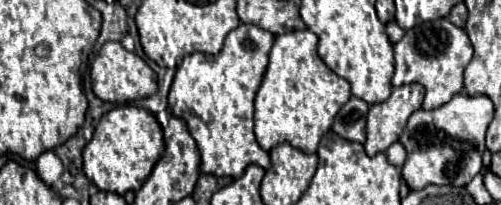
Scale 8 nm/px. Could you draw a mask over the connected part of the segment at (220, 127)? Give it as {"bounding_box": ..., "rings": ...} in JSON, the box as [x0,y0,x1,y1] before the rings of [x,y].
{"bounding_box":[168,23,276,177],"rings":[[[242,23],[240,27],[228,33],[224,47],[218,55],[192,53],[184,57],[182,65],[178,67],[174,83],[168,93],[168,105],[174,115],[186,119],[188,129],[192,137],[196,139],[200,155],[202,155],[202,173],[212,173],[218,177],[240,177],[246,165],[252,165],[252,163],[264,169],[270,169],[270,155],[258,145],[254,137],[254,97],[262,83],[262,77],[268,65],[268,53],[274,45],[274,39],[276,37],[270,31],[264,31],[256,25]]]}

